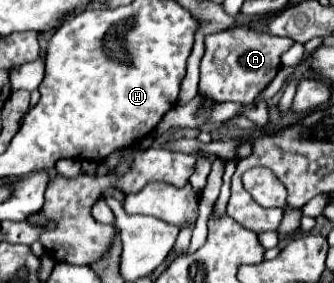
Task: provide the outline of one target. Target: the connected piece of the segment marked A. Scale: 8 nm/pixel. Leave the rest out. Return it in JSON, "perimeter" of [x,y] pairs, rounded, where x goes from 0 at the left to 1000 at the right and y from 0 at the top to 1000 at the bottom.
{"perimeter":[[[740,88],[686,95],[614,138],[614,194],[602,208],[602,286],[596,329],[668,364],[698,357],[716,371],[746,371],[757,350],[823,279],[841,237],[841,194],[877,159],[865,131],[817,131],[805,117],[757,110]]]}

